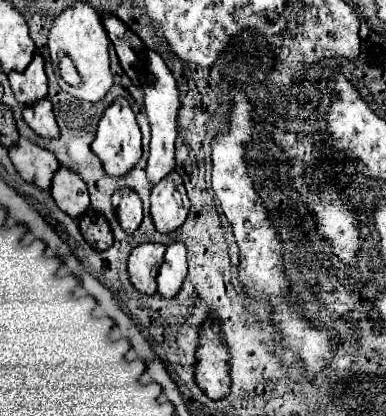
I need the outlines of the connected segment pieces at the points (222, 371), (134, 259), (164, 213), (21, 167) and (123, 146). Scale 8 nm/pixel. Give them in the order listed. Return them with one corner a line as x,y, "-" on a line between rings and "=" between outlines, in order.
214,321
204,323
200,331
200,347
198,347
198,365
196,365
196,383
210,399
222,399
230,391
228,377
228,351
224,347
220,329
=
140,243
128,259
128,273
134,287
142,293
156,293
156,275
164,257
166,245
=
176,171
168,173
162,181
152,185
150,201
152,201
152,207
150,207
152,221
156,229
162,233
170,233
178,229
188,217
190,201
188,201
182,177
=
20,137
16,145
10,147
10,159
24,181
38,185
40,189
50,189
52,175
60,167
56,155
26,137
=
118,97
102,115
100,123
98,123
98,131
96,131
96,139
92,141
92,151
100,157
100,161
104,163
104,169
108,175
120,177
126,175
142,157
142,145
140,145
140,127
136,123
136,115
130,107
130,103
124,97

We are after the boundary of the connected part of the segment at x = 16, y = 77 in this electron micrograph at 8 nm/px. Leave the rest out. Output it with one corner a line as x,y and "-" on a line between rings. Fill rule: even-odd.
36,51
34,59
26,67
26,71
22,71
22,73
10,71
8,79
10,79
16,99
22,105
30,105
48,95
48,77
44,73
44,57
40,57
40,51

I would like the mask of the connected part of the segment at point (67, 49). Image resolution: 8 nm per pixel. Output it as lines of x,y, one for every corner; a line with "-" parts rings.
76,1
68,9
64,9
54,19
50,33
48,33
48,49
50,49
50,57
52,57
56,79
58,79
60,87
62,87
62,77
58,73
58,57
60,57
60,53
66,53
68,57
72,57
72,61
82,77
82,83
80,83
80,87
62,87
62,89
80,101
100,101
112,87
108,45
110,45
110,39
108,39
106,29
102,27
102,21
92,5

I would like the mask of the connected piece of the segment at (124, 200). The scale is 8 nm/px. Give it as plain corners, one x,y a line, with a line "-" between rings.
120,187
112,195
112,205
118,213
120,225
126,233
134,233
142,223
142,199
130,187

